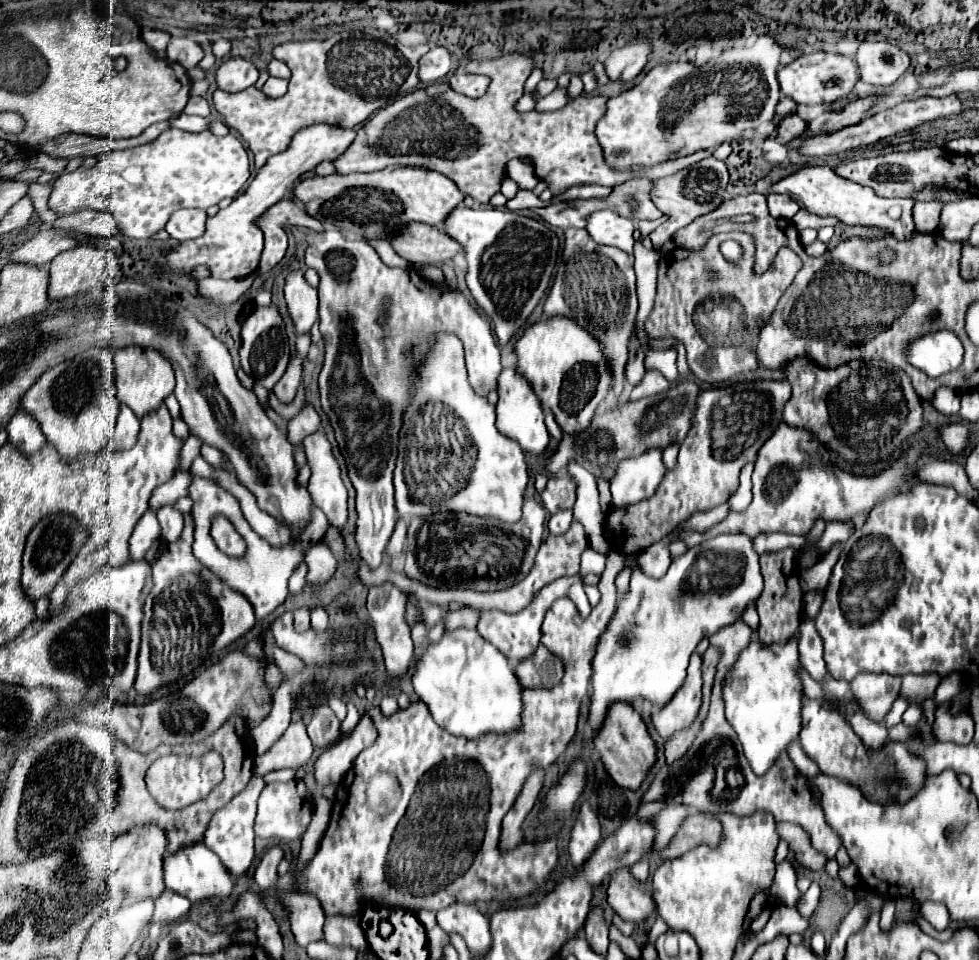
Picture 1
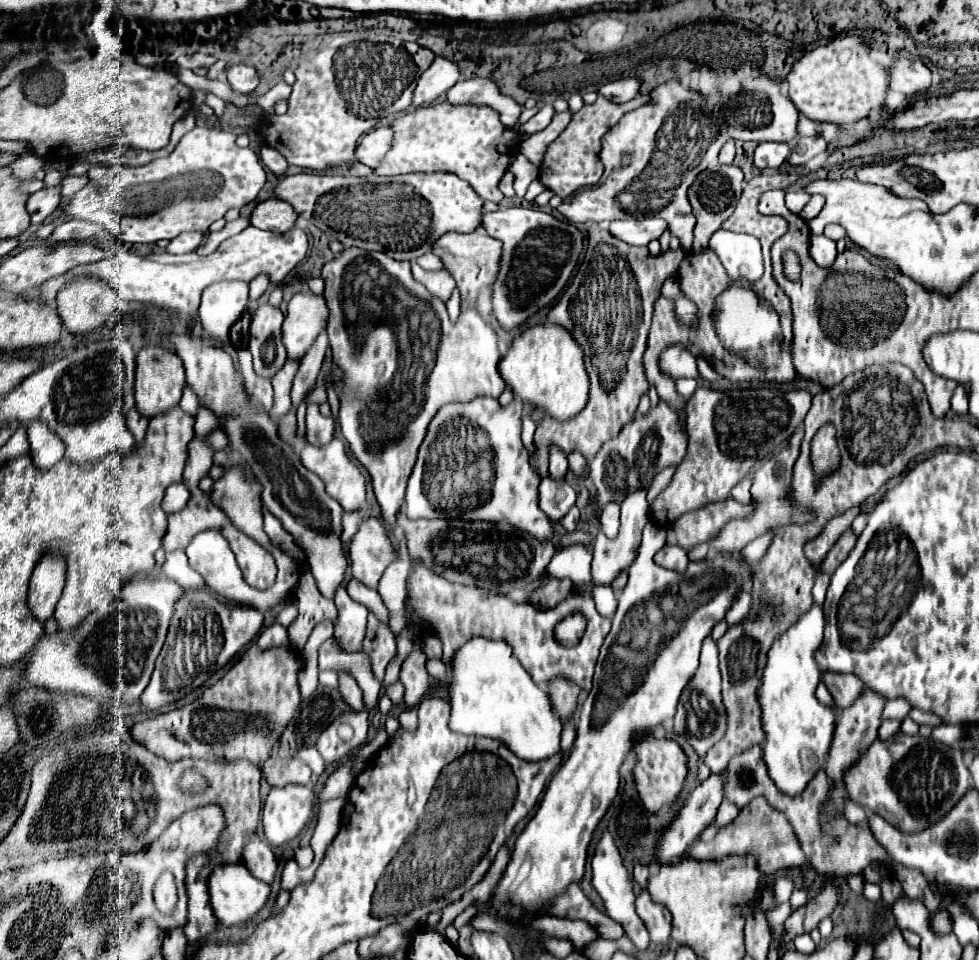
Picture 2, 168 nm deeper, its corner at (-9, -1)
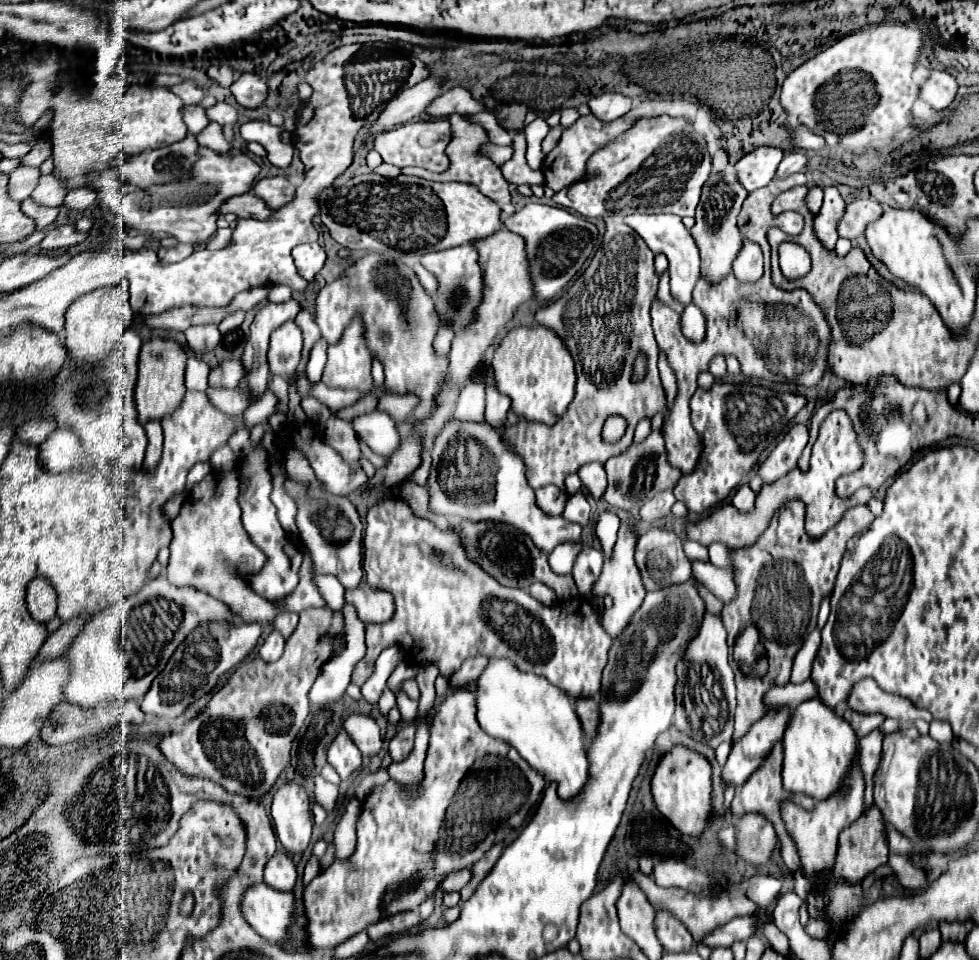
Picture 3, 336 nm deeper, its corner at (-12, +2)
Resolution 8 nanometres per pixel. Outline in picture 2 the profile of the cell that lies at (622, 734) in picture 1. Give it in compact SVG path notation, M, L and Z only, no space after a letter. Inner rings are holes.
M645 736L645 740L641 738L641 742L635 746L635 752L637 752L637 758L639 758L639 764L633 770L637 792L639 792L639 798L645 804L645 808L651 814L655 814L663 806L671 806L677 800L677 796L681 794L687 772L689 772L687 756L675 740L667 740L667 738L655 740L653 736Z

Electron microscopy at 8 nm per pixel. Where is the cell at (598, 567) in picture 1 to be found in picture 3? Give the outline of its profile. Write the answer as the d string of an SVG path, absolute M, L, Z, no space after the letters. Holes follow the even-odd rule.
M622 523L620 525L618 541L614 545L614 551L612 551L610 557L604 557L602 573L600 573L598 581L594 583L594 593L596 595L600 595L600 597L610 595L612 601L614 601L614 605L610 609L604 609L604 613L602 613L602 625L612 635L612 639L628 625L632 613L640 607L640 603L642 603L642 599L646 595L646 589L644 589L644 583L642 583L642 575L640 575L640 569L638 569L636 559L634 559L638 537L640 537L640 533L636 533L630 523Z

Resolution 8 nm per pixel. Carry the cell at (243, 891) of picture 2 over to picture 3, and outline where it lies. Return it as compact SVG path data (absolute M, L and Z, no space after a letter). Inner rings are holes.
M252 883L242 893L240 911L244 921L264 939L282 941L294 925L294 895L276 891L266 883Z

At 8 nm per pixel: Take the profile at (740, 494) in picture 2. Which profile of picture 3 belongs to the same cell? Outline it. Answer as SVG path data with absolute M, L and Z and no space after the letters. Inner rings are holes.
M744 483L744 485L740 485L740 487L736 489L736 493L734 493L734 497L732 497L732 503L734 503L738 509L748 511L748 509L752 509L752 505L754 505L754 497L756 497L756 493L750 489L748 483Z

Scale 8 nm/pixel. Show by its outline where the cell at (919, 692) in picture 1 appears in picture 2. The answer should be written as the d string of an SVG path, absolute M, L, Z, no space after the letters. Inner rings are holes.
M889 700L889 702L885 702L881 718L883 720L903 720L909 710L911 710L909 702L905 702L905 700Z

